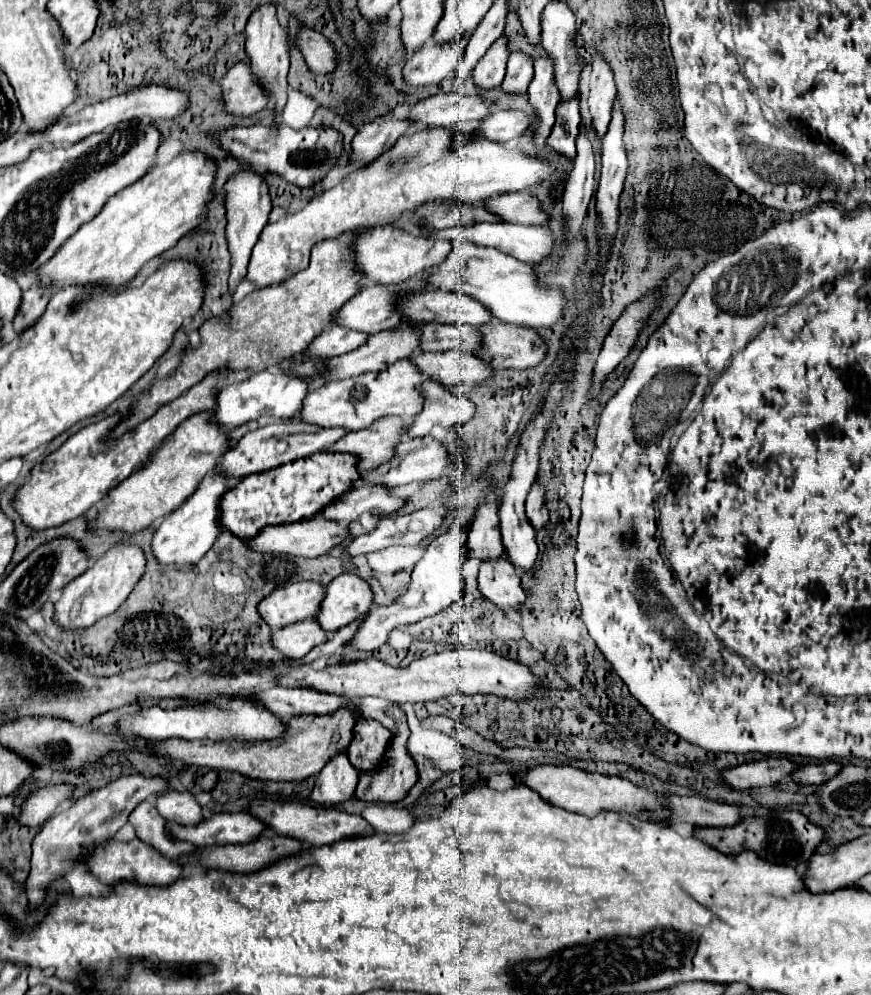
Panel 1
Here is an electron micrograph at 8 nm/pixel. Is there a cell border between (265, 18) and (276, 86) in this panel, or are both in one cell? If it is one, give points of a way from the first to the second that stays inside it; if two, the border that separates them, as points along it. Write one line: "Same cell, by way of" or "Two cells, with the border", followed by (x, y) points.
Same cell, by way of (269, 55)

